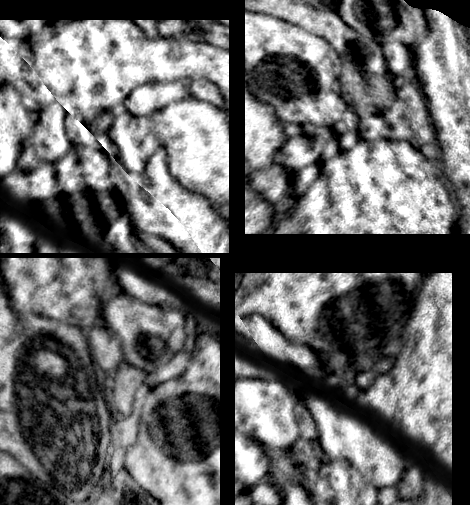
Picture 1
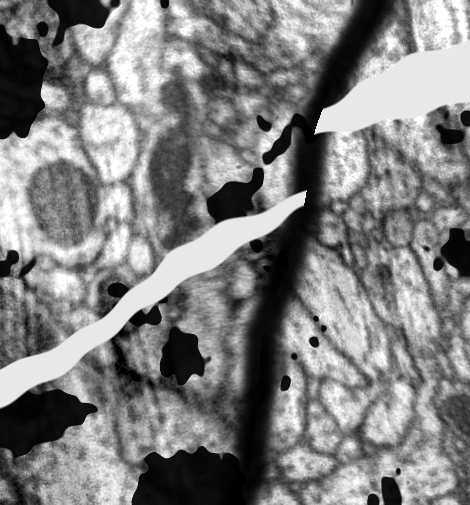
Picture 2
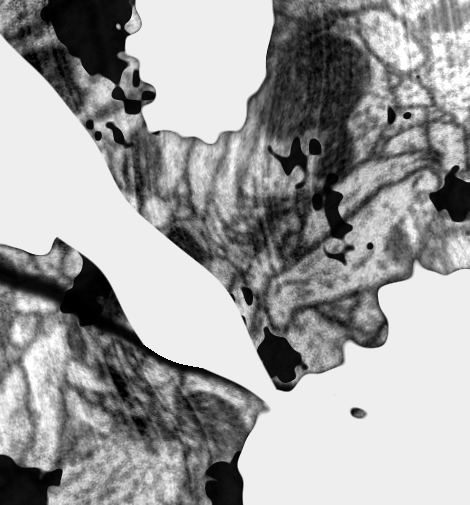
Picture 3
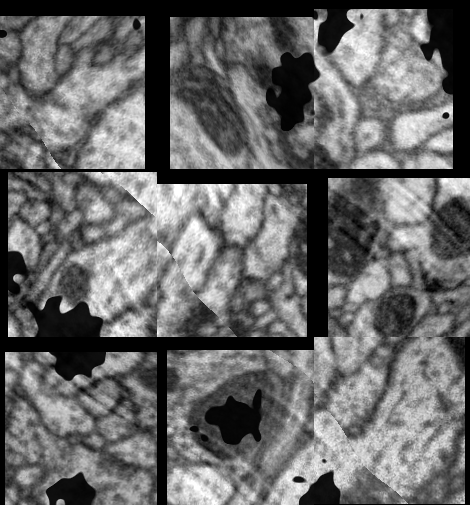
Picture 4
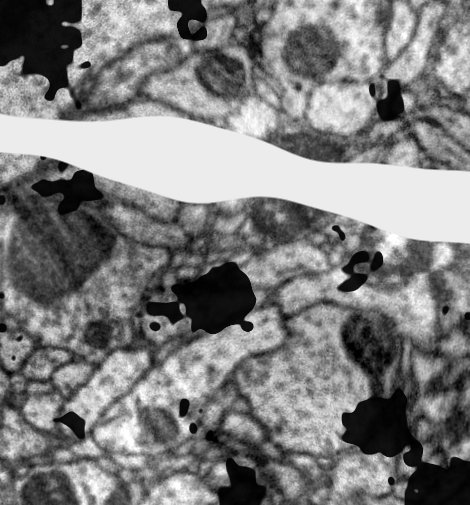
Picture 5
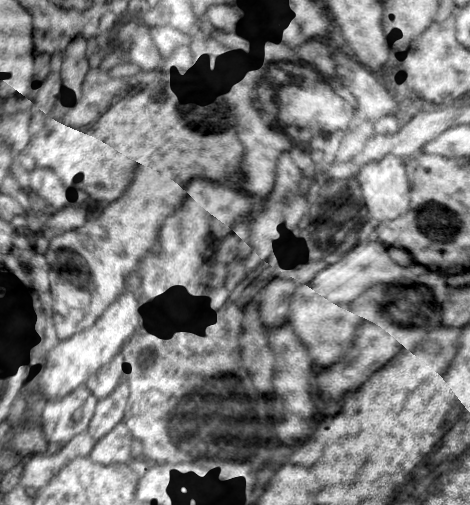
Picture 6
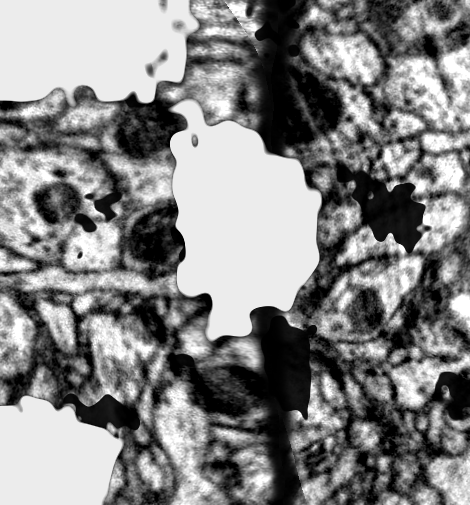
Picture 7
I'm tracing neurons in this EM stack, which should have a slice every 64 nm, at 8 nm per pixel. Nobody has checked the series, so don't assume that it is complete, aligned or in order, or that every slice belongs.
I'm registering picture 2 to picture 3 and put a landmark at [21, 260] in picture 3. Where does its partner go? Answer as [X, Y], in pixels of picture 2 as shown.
[94, 237]

